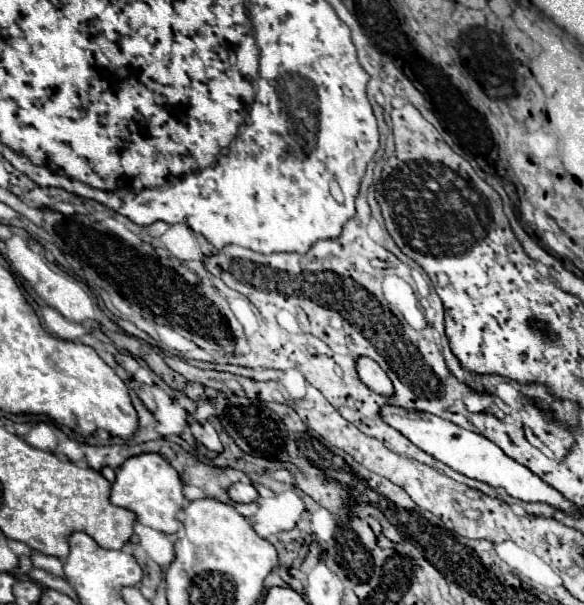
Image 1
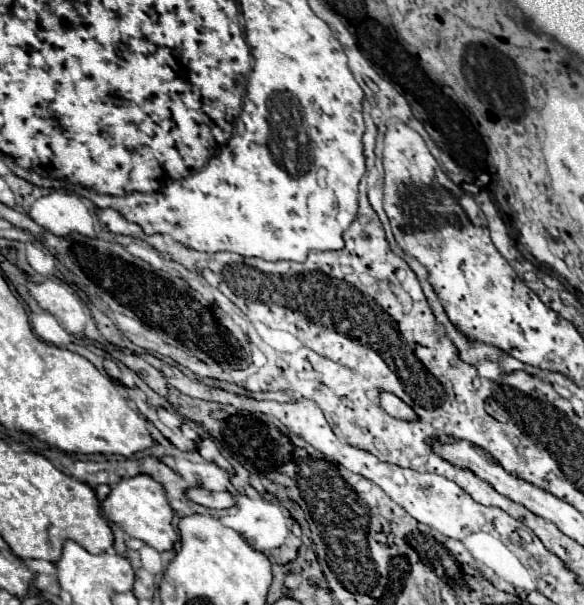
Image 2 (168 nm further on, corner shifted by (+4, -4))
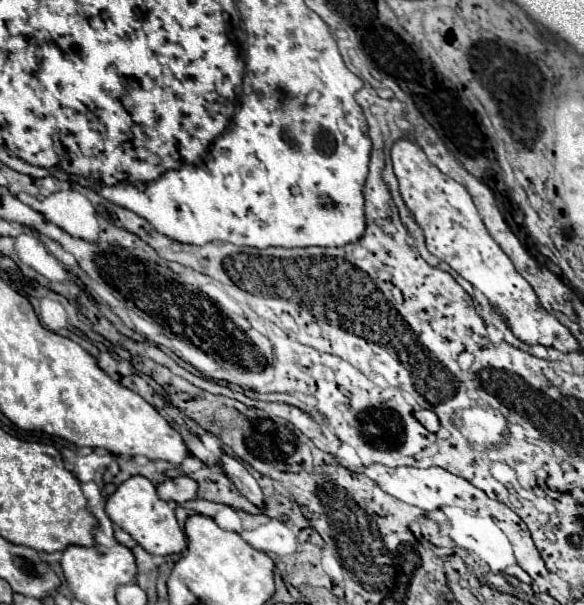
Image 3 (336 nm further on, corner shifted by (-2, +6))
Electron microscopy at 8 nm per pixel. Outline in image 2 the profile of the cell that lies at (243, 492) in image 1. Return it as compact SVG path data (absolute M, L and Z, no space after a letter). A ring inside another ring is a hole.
M187 488L185 490L185 496L195 502L195 504L201 504L205 508L231 508L235 504L235 498L229 494L229 492L211 492L211 490L205 490L205 488Z

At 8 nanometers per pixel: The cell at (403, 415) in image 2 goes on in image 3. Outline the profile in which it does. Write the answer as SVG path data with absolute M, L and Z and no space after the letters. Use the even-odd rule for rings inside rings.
M421 408L421 410L415 410L413 416L429 430L429 432L437 432L439 430L439 418L433 410L427 410L427 408Z

